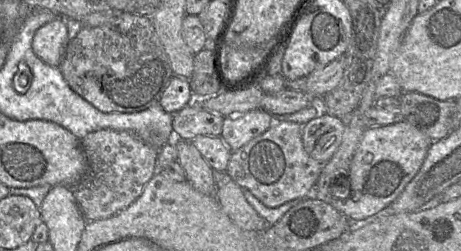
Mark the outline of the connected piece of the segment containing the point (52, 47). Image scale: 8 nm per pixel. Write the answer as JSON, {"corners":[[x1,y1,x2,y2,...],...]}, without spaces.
{"corners":[[55,19,37,29,32,39,32,50,44,63,59,67,68,43,66,22]]}

